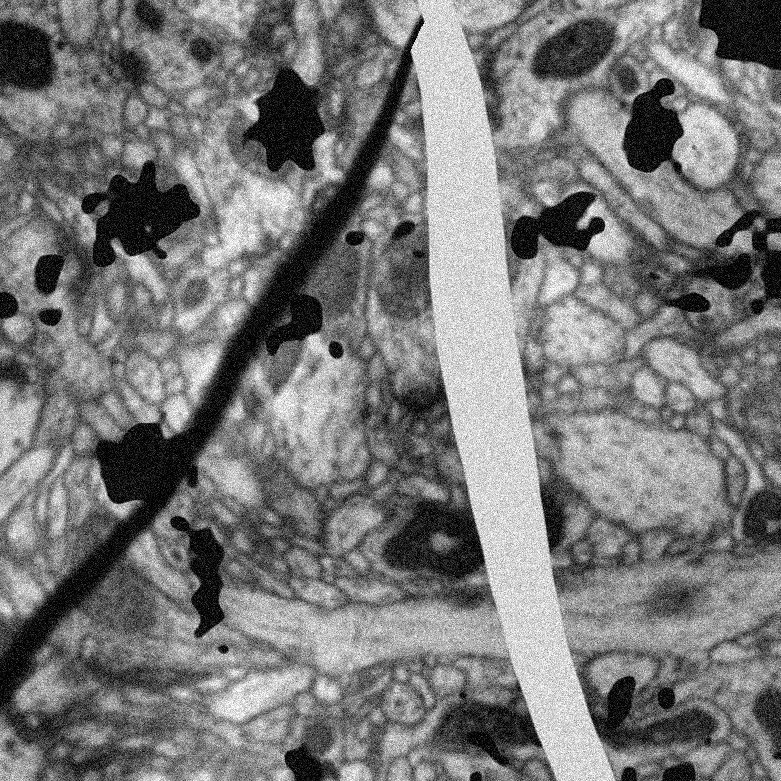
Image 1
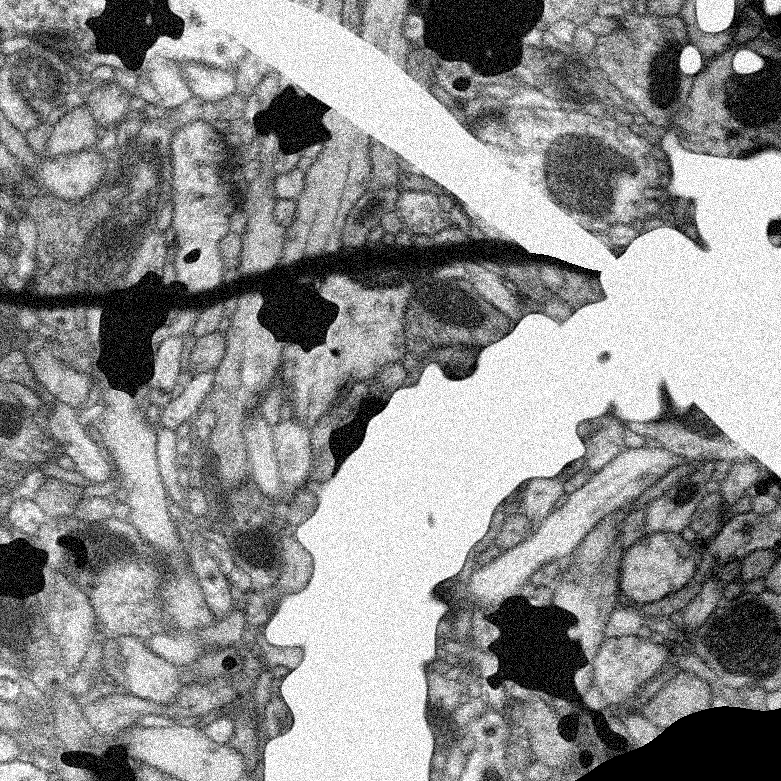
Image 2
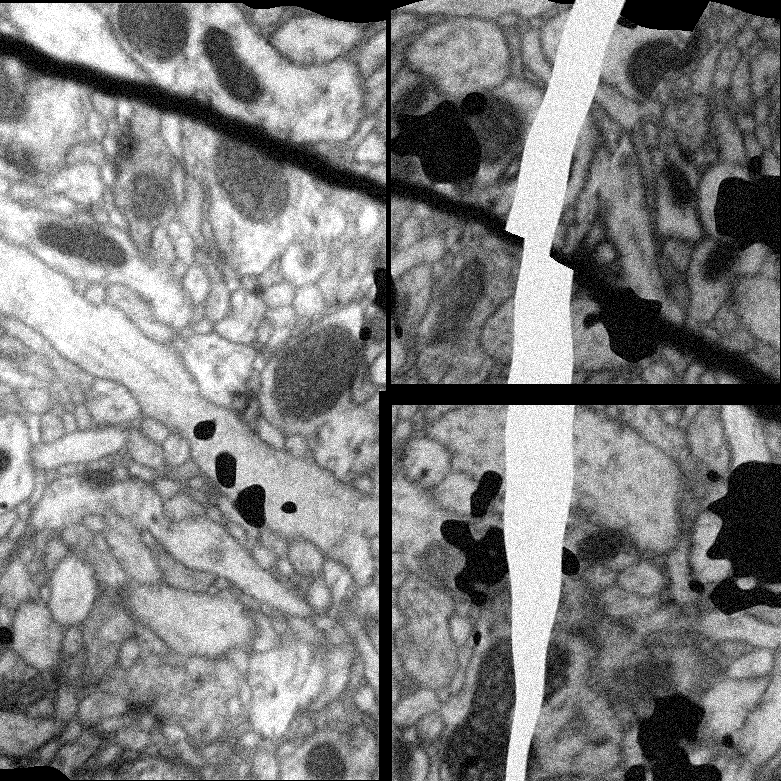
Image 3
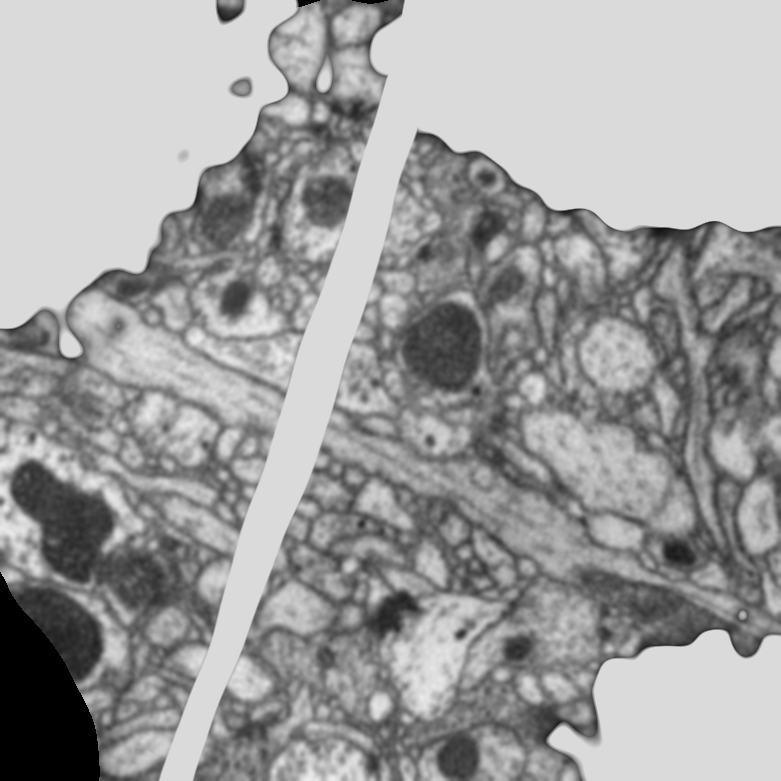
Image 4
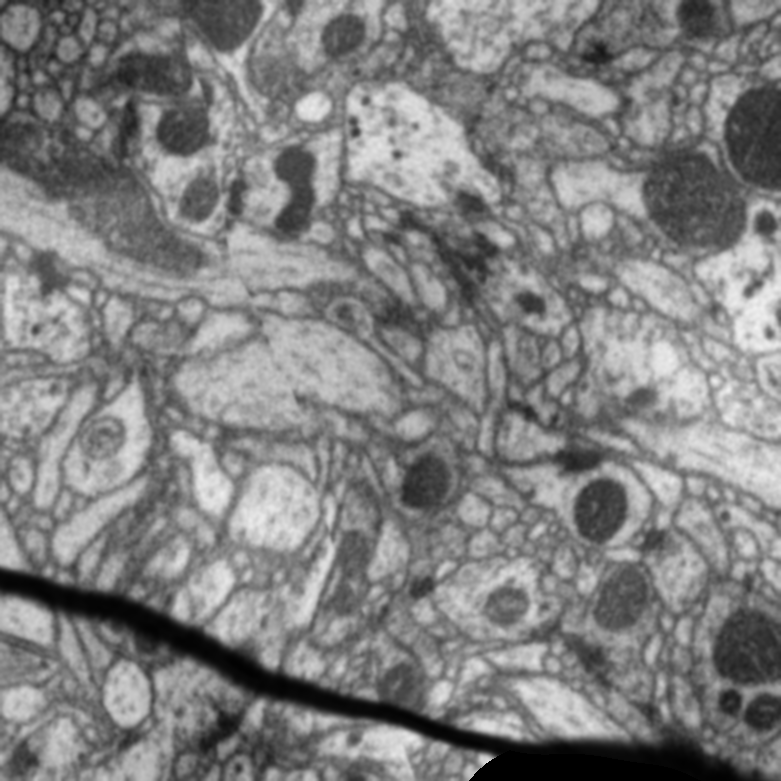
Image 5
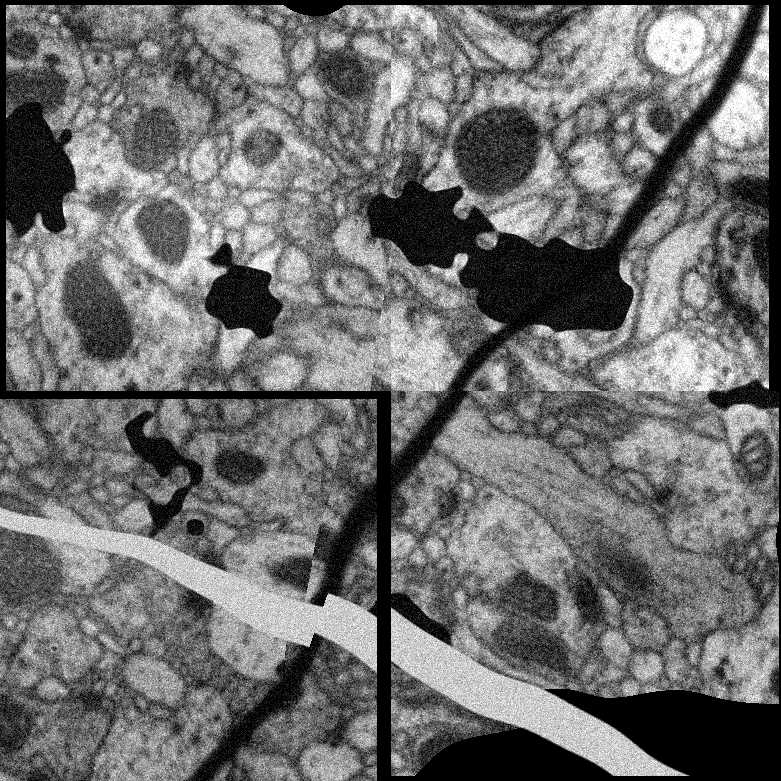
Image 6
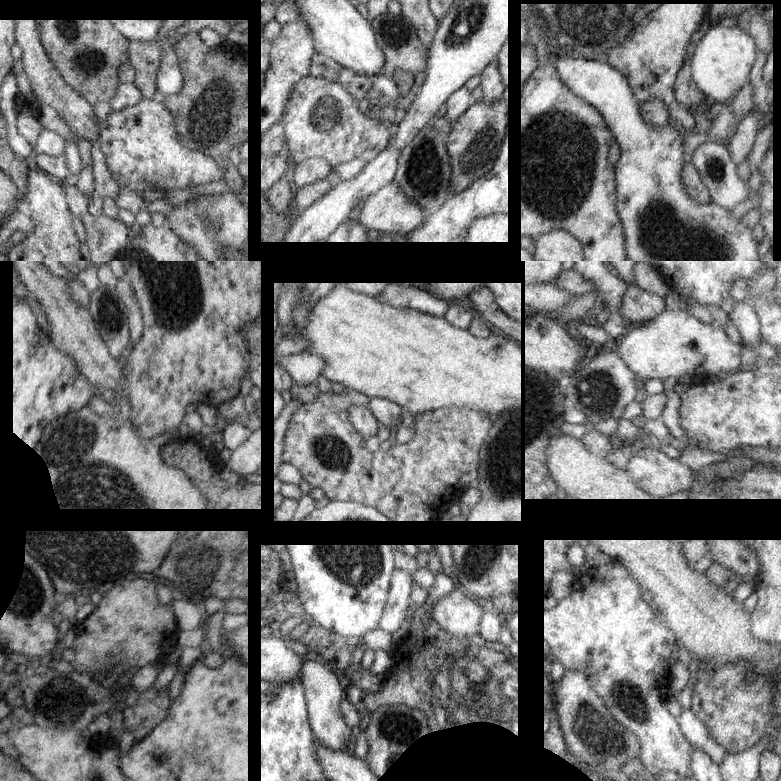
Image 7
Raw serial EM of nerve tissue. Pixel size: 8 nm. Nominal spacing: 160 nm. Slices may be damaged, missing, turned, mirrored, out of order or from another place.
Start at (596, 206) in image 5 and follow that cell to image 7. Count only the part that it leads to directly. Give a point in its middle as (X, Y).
(248, 458)

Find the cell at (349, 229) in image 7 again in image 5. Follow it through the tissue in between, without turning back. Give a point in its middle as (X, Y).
(474, 511)

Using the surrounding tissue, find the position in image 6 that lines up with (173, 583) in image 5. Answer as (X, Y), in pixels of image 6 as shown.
(571, 221)

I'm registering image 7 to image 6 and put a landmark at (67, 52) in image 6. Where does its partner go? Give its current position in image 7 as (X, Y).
(104, 31)

